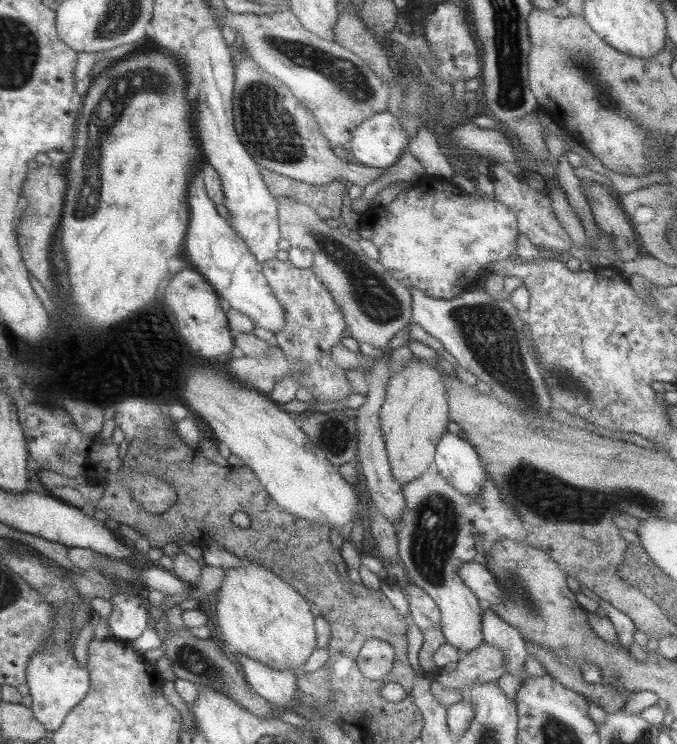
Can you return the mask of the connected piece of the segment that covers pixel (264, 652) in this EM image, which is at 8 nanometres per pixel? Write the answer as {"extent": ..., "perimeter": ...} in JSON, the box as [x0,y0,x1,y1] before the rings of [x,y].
{"extent":[216,562,317,672],"perimeter":[[[249,562],[248,566],[226,569],[226,576],[219,589],[216,618],[218,618],[224,646],[229,651],[249,656],[262,664],[267,664],[270,668],[281,671],[295,672],[296,669],[303,668],[308,657],[316,649],[315,619],[317,617],[310,610],[310,603],[292,585],[274,574],[272,570]]]}

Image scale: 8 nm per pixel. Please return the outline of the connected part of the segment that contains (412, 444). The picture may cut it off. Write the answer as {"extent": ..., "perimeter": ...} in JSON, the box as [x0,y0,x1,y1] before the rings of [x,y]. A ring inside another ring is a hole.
{"extent":[380,357,450,483],"perimeter":[[[414,357],[406,363],[404,370],[392,374],[387,384],[387,395],[380,414],[380,427],[384,435],[384,443],[388,452],[392,476],[396,481],[410,483],[425,473],[426,469],[435,462],[435,454],[439,439],[448,432],[450,422],[447,388],[443,383],[443,376],[437,368],[432,368],[425,359]]]}

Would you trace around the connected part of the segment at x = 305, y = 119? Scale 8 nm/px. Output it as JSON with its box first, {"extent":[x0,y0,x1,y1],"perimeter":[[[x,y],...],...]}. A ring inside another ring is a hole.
{"extent":[230,44,385,188],"perimeter":[[[244,44],[230,47],[235,62],[235,88],[232,99],[232,116],[240,142],[253,155],[256,164],[294,180],[316,186],[342,180],[349,185],[357,184],[364,188],[380,176],[385,169],[350,162],[336,156],[332,144],[322,134],[315,116],[293,96],[284,84],[264,72],[253,61]],[[288,116],[288,118],[286,118]]]}

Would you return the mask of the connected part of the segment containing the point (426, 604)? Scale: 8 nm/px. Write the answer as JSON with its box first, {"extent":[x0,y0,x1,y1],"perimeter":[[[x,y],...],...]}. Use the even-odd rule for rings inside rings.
{"extent":[401,581,447,677],"perimeter":[[[406,581],[401,592],[408,602],[414,624],[423,634],[419,664],[424,672],[432,677],[438,671],[433,659],[434,653],[447,642],[442,630],[441,610],[435,600],[414,581]]]}

